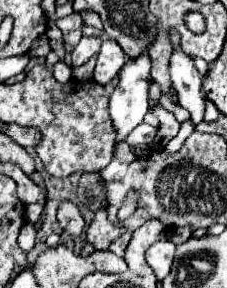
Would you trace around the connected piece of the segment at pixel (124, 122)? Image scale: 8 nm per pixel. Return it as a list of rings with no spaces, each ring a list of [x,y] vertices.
[[[141,53],[139,57],[129,57],[119,71],[119,83],[109,101],[113,127],[117,129],[117,143],[123,141],[139,123],[143,123],[143,117],[149,111],[149,85],[151,85],[151,57],[147,53]]]

